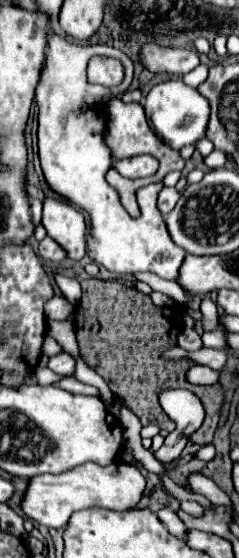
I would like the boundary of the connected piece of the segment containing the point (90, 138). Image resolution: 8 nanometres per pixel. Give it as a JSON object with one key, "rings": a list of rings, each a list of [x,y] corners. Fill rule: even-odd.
{"rings":[[[54,30],[48,38],[48,52],[42,70],[40,84],[36,88],[38,100],[38,148],[40,148],[40,164],[44,170],[44,178],[52,190],[70,200],[74,206],[86,210],[92,220],[92,232],[86,236],[88,256],[110,272],[118,274],[136,274],[136,272],[152,272],[166,280],[176,280],[178,270],[184,262],[186,250],[176,246],[166,230],[160,210],[156,208],[156,196],[162,184],[150,184],[138,192],[138,202],[142,216],[130,218],[124,206],[120,204],[118,192],[106,184],[104,176],[110,168],[116,168],[126,178],[144,178],[156,172],[158,162],[152,156],[136,156],[126,160],[116,160],[106,146],[106,100],[108,96],[120,96],[132,84],[134,64],[132,60],[110,46],[90,44],[72,40],[60,30]],[[96,54],[112,56],[122,60],[126,78],[118,88],[104,88],[100,84],[90,84],[86,80],[88,60]]]}

